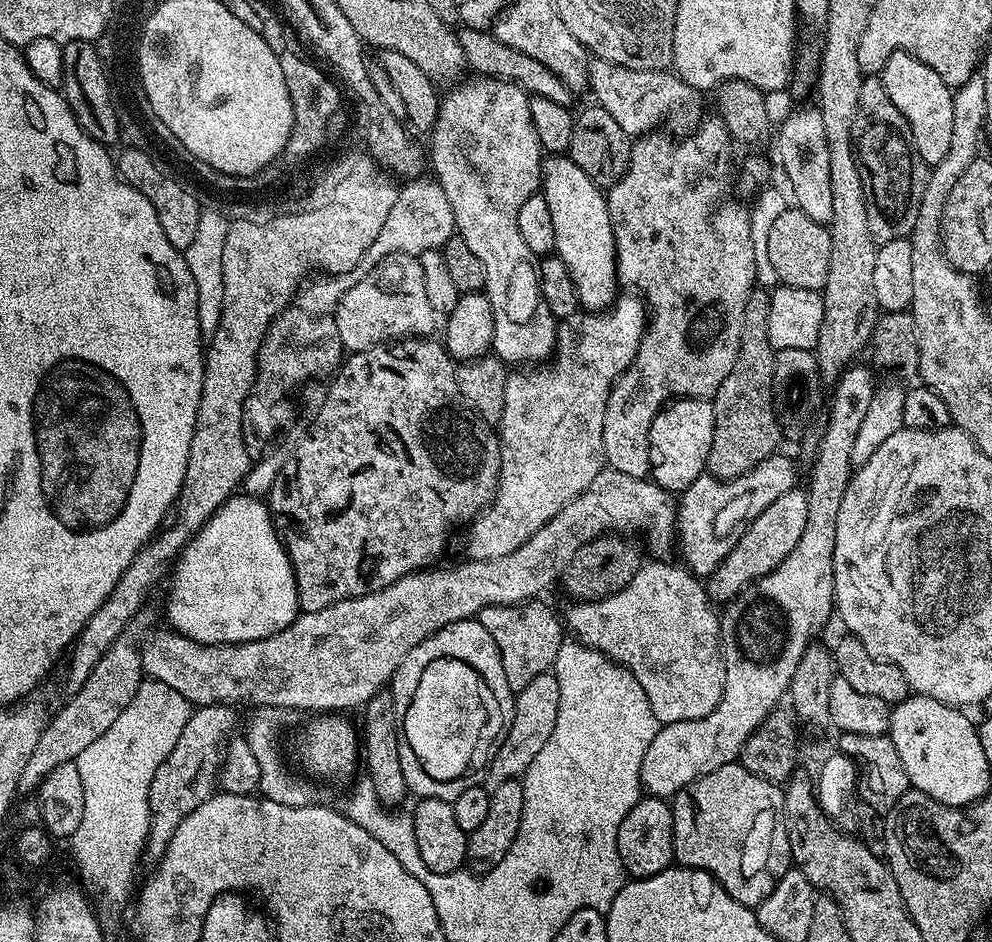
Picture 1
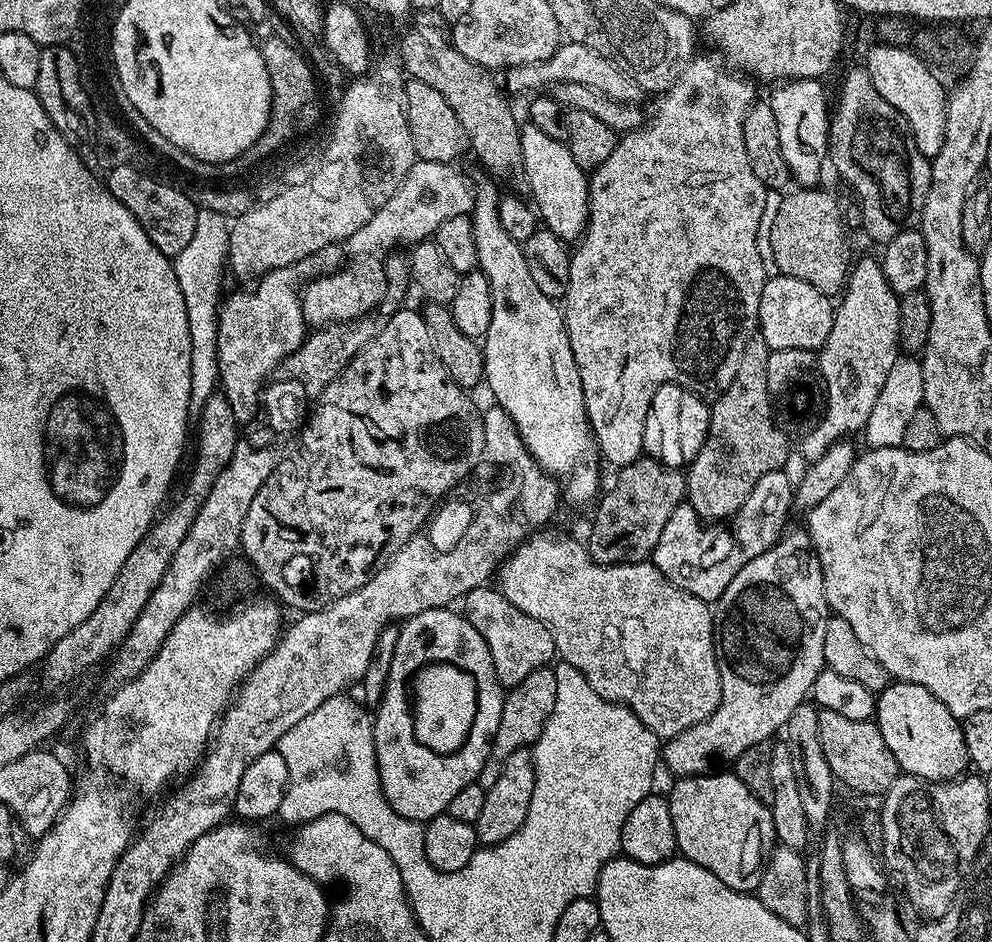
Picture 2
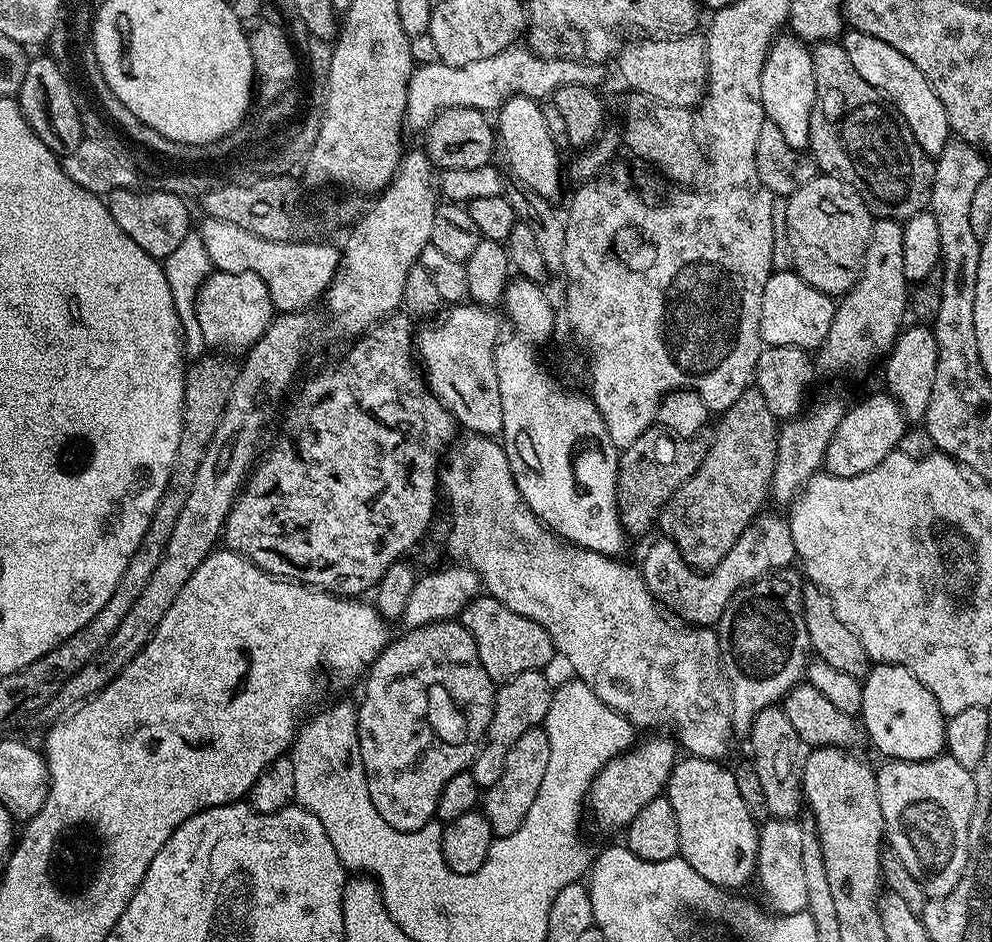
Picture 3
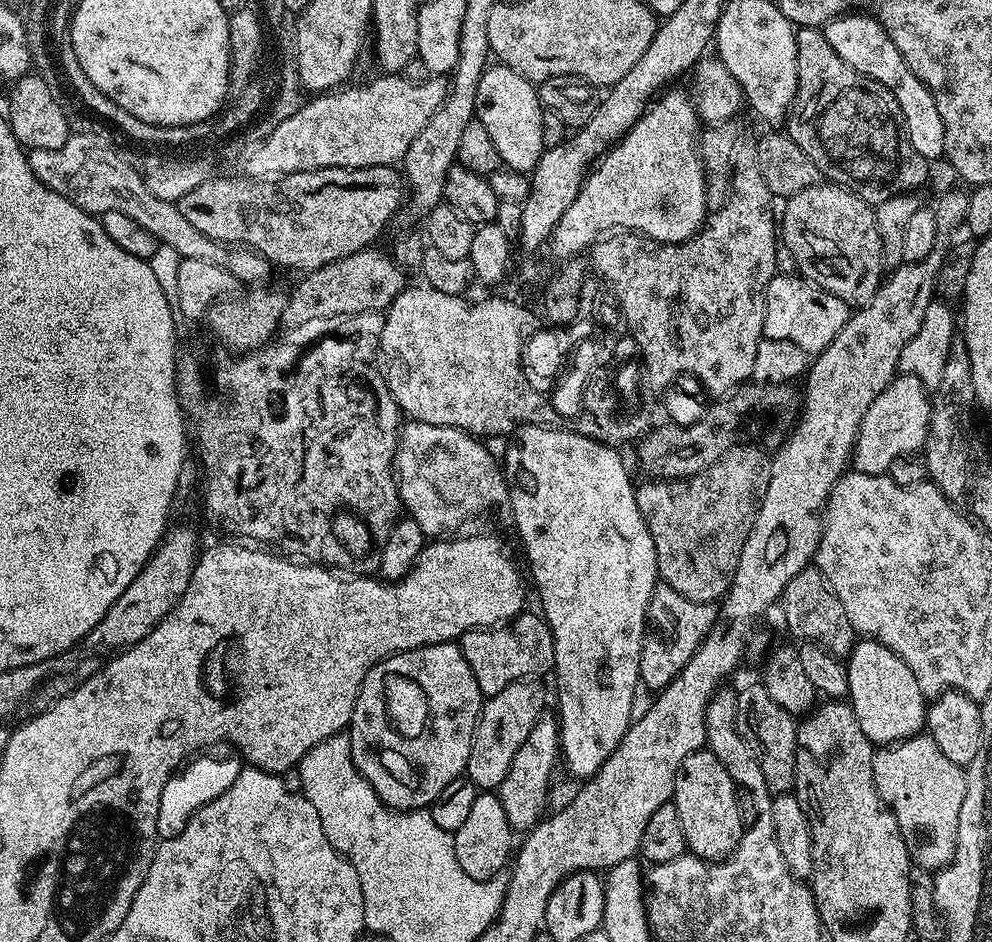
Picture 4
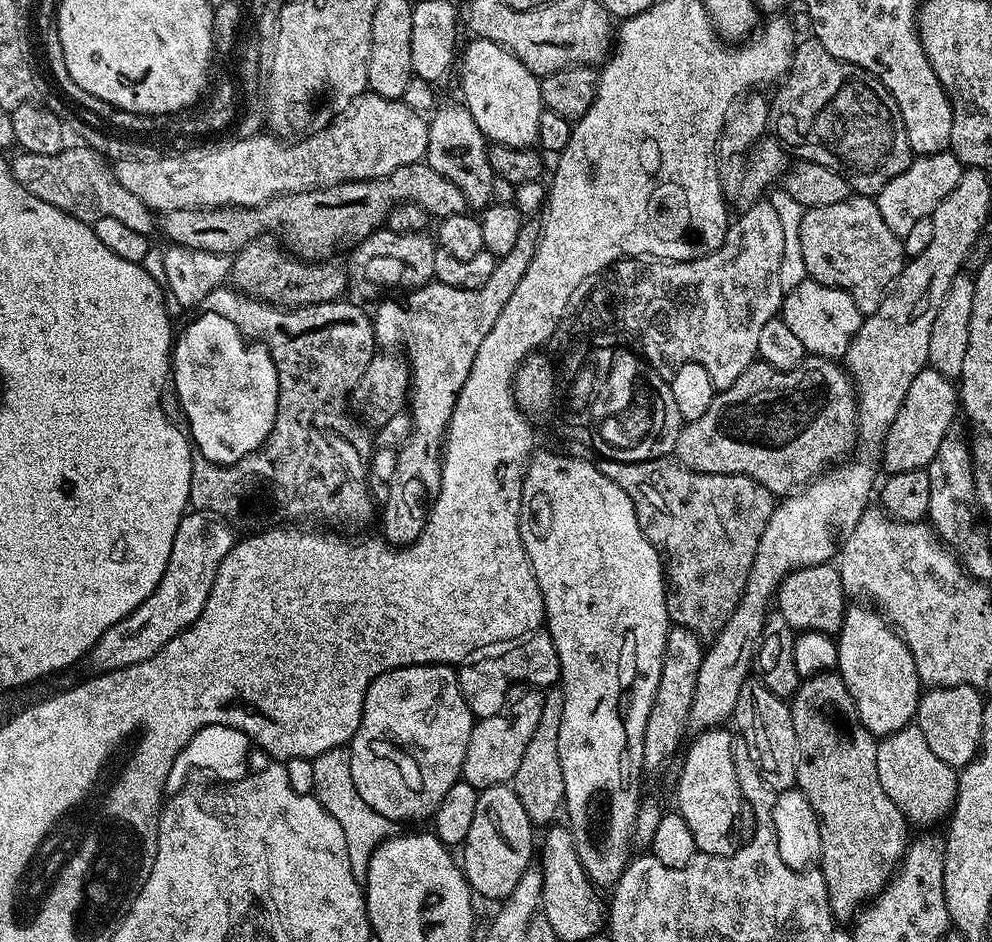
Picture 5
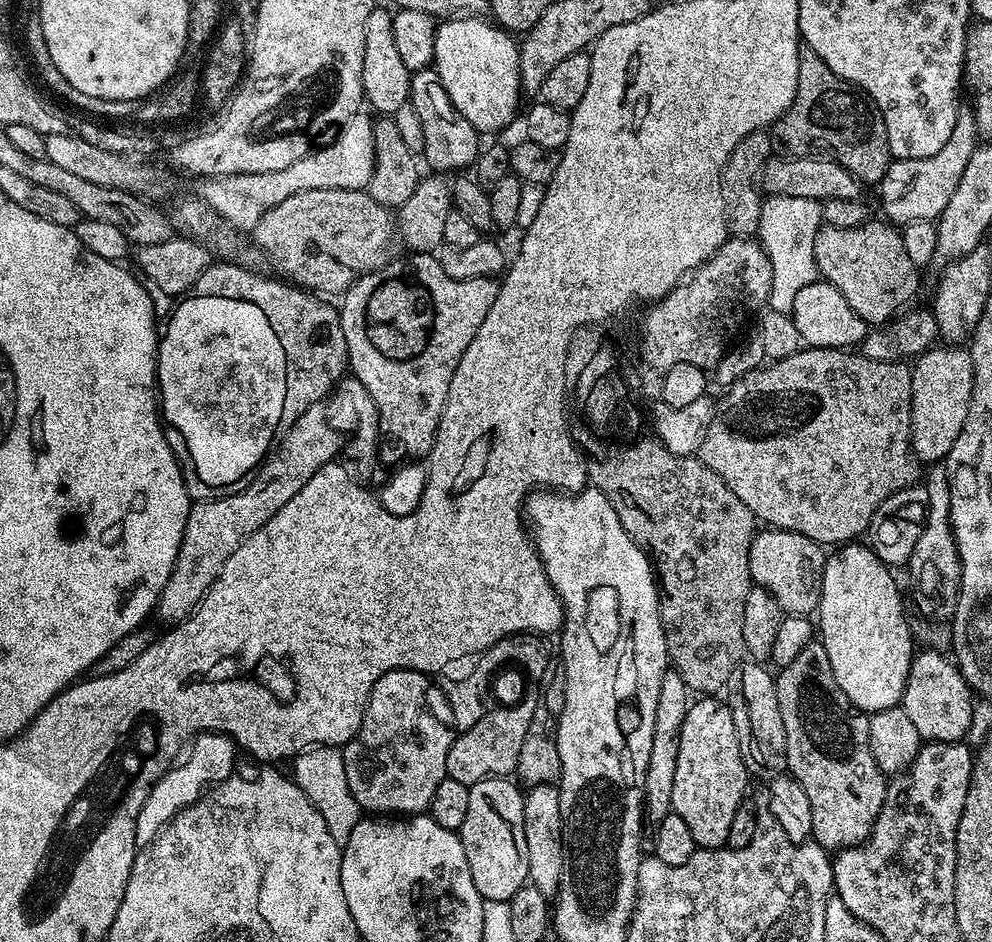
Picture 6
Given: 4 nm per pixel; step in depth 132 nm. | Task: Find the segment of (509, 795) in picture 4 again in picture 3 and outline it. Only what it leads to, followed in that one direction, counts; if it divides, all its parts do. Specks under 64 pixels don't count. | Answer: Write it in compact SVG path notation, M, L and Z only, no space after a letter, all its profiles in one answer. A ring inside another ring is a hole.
M543 727L526 730L526 734L522 734L514 746L510 746L502 778L498 778L498 782L482 796L482 811L490 822L493 837L514 834L514 830L526 822L526 813L530 811L534 798L538 798L538 786L542 786L546 766L550 766L550 738Z

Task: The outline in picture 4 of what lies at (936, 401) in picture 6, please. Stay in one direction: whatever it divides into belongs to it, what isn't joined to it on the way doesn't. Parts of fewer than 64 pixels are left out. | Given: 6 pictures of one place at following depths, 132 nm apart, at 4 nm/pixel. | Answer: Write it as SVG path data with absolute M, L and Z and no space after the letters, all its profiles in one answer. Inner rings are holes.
M907 374L897 375L866 410L852 448L851 467L862 474L883 476L894 461L919 453L928 440L931 413L930 392L924 383Z

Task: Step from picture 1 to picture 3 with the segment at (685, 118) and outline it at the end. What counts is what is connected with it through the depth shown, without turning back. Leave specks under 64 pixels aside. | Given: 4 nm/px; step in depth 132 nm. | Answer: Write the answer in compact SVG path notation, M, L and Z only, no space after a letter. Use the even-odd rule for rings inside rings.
M513 46L490 58L478 58L462 66L422 64L413 71L409 80L405 123L418 132L423 131L429 121L446 108L476 108L482 113L492 114L516 96L548 98L557 88L567 84L599 85L600 71L599 64L537 56L524 46ZM428 80L432 80L432 84L428 84Z

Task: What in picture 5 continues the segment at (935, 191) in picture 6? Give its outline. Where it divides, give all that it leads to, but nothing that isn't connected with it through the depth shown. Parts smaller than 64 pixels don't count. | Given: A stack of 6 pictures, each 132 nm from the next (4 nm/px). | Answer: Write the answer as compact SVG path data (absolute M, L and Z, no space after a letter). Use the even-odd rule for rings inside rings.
M950 150L916 156L910 167L902 170L898 178L890 178L890 182L886 182L886 186L876 193L874 199L882 222L886 222L886 226L896 236L902 238L910 234L910 229L917 222L929 219L938 202L942 202L942 198L946 198L946 194L958 186L958 178L962 178L964 170L965 165Z

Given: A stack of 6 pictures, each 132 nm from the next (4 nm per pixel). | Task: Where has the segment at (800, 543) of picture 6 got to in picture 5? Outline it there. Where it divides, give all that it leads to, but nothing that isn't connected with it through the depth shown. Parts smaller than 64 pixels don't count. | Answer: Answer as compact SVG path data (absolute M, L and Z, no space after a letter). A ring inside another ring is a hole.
M831 563L811 564L805 568L795 568L780 581L774 593L774 604L778 614L794 630L800 632L839 633L844 621L846 593L840 582L840 573Z

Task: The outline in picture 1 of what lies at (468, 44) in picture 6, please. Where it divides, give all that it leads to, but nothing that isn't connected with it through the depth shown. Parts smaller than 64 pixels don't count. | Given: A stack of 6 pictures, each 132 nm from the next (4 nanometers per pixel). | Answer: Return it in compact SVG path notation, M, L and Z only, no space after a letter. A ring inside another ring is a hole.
M552 154L543 161L540 188L554 221L555 255L566 264L573 279L579 307L597 314L611 309L618 296L618 277L614 226L610 222L605 189L592 181L586 170L567 154Z

